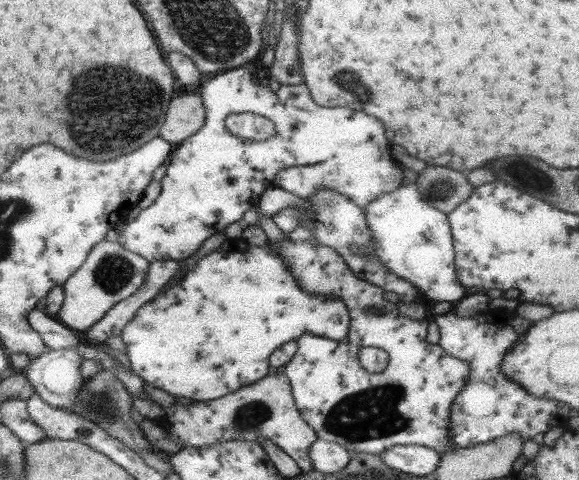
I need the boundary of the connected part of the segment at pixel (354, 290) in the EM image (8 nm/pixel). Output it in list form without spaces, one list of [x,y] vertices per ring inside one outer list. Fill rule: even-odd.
[[[303,226],[285,233],[288,240],[271,242],[282,255],[292,276],[303,292],[327,297],[341,297],[349,311],[350,325],[347,341],[303,333],[296,339],[297,352],[285,365],[285,375],[292,387],[296,408],[317,438],[342,445],[349,452],[383,453],[395,445],[423,445],[443,453],[456,445],[449,438],[451,404],[470,379],[469,363],[447,355],[439,345],[427,341],[428,321],[415,321],[397,311],[397,305],[384,299],[384,290],[359,279],[334,249],[320,244]],[[366,347],[380,347],[389,355],[387,369],[381,373],[365,370],[359,362],[359,351]]]

